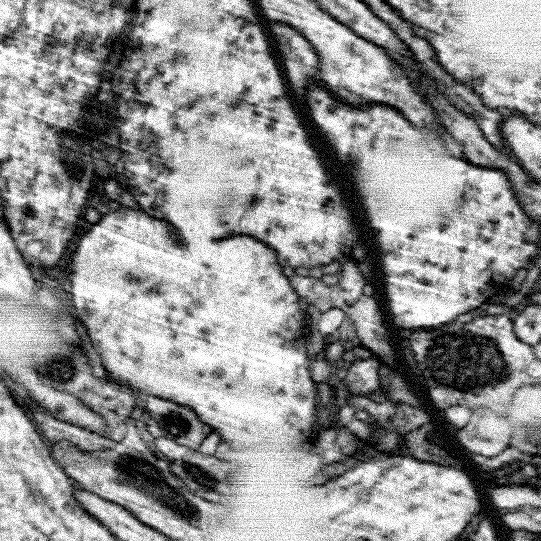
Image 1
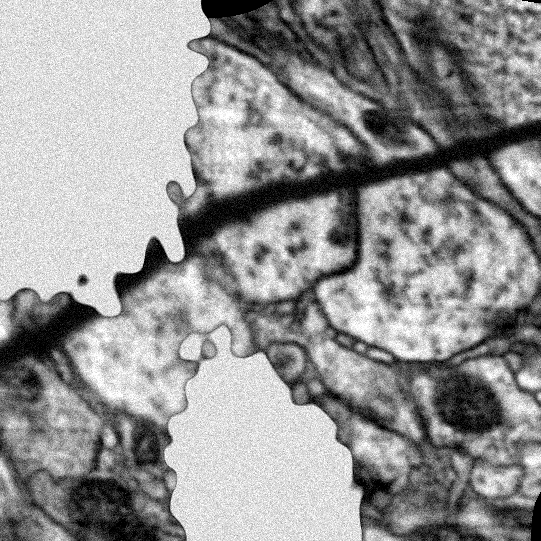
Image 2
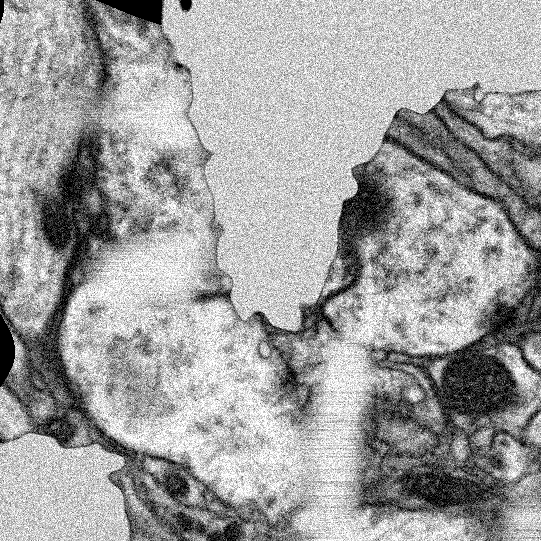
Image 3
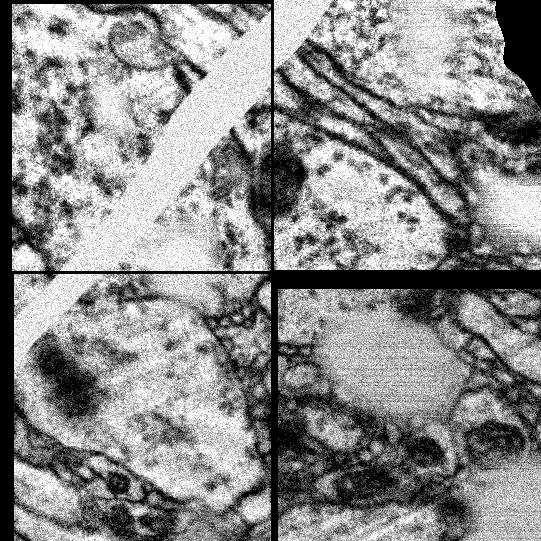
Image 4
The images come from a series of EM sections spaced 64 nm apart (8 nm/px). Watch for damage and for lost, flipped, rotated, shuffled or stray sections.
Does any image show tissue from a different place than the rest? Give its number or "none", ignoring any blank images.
none

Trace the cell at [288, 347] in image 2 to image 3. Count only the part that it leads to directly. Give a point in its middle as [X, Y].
[315, 377]

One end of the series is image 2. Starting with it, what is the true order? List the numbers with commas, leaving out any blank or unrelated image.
2, 1, 3, 4

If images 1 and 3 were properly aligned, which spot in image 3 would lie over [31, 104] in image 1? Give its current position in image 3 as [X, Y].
[13, 167]

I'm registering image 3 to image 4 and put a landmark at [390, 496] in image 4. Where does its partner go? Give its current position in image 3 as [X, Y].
[448, 498]

